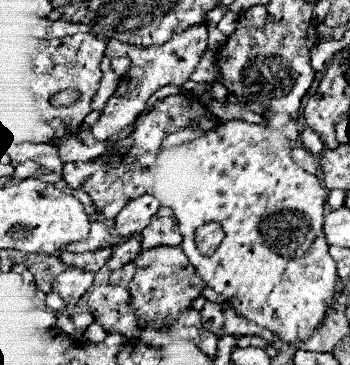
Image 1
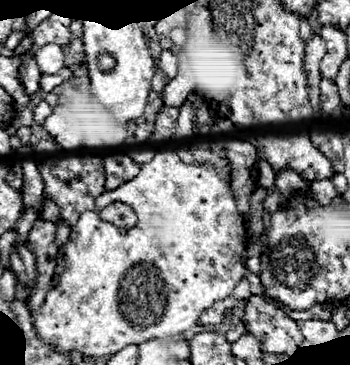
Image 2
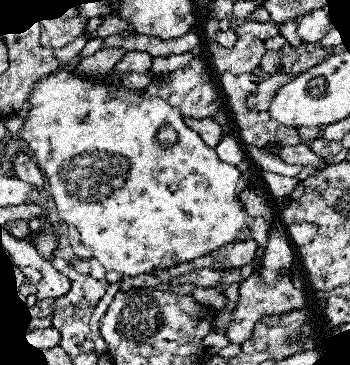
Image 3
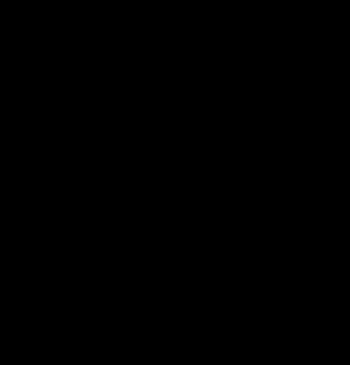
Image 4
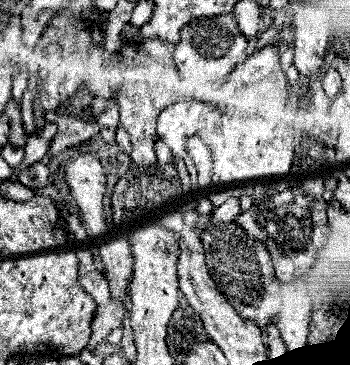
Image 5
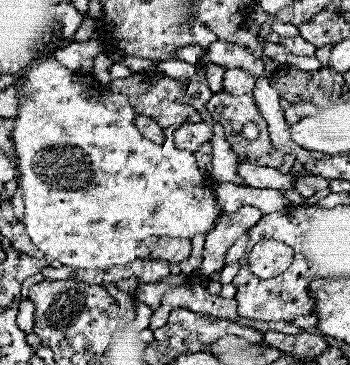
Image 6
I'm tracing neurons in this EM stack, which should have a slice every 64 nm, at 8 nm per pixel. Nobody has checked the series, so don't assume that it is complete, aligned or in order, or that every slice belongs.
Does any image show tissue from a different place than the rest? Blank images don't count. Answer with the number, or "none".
5

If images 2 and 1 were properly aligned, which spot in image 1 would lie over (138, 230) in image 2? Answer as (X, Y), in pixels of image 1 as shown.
(227, 223)

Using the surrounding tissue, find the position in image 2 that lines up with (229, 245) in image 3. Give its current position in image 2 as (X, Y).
(234, 167)

